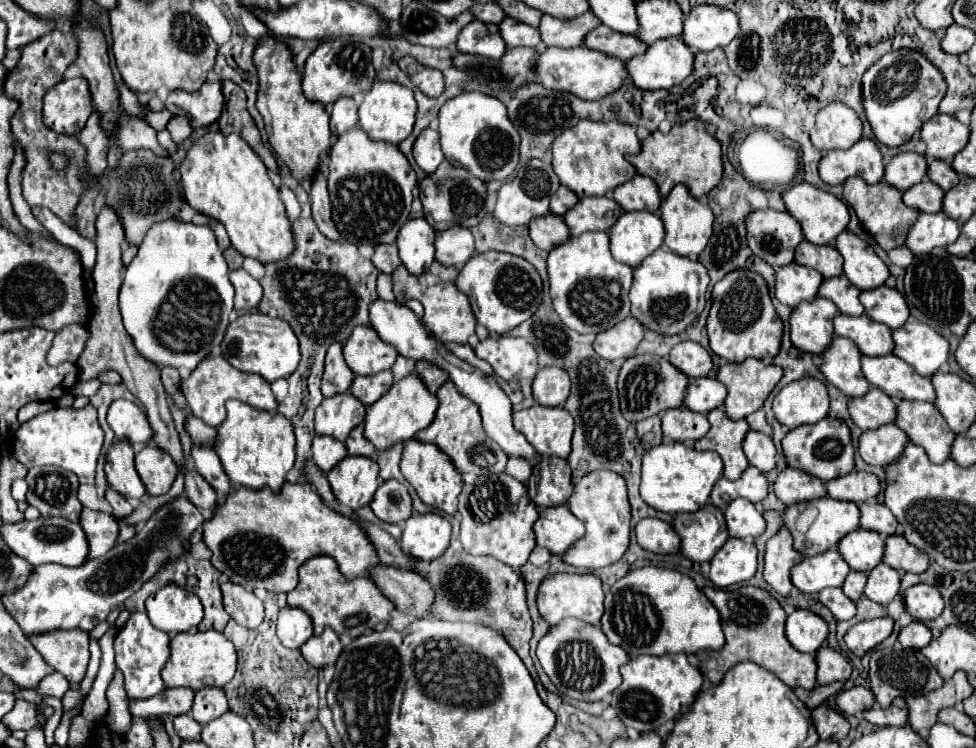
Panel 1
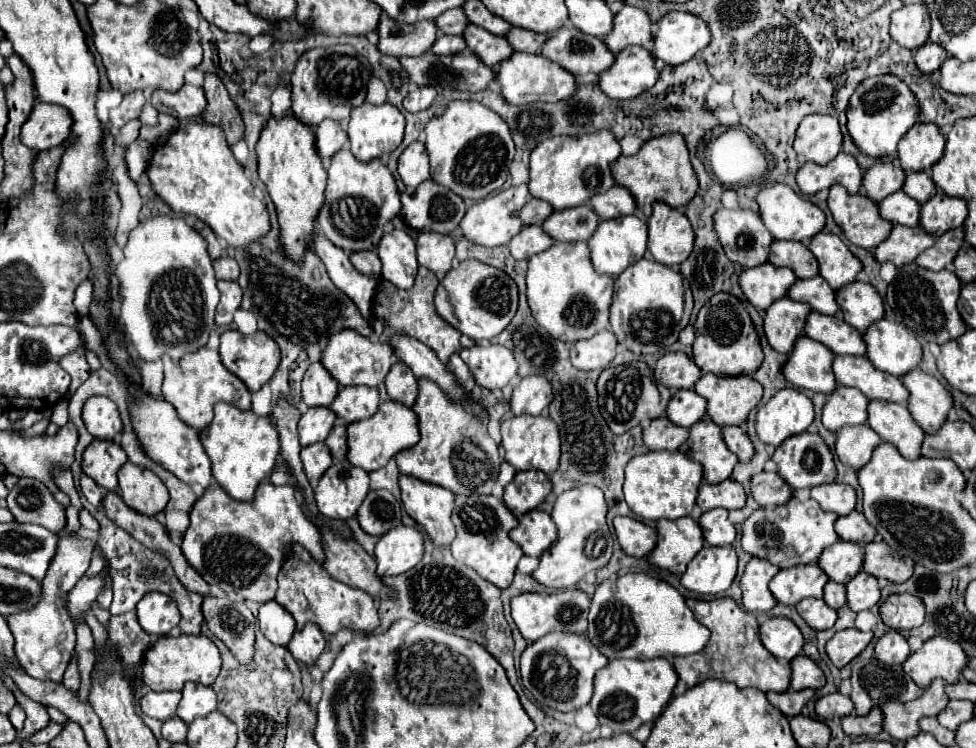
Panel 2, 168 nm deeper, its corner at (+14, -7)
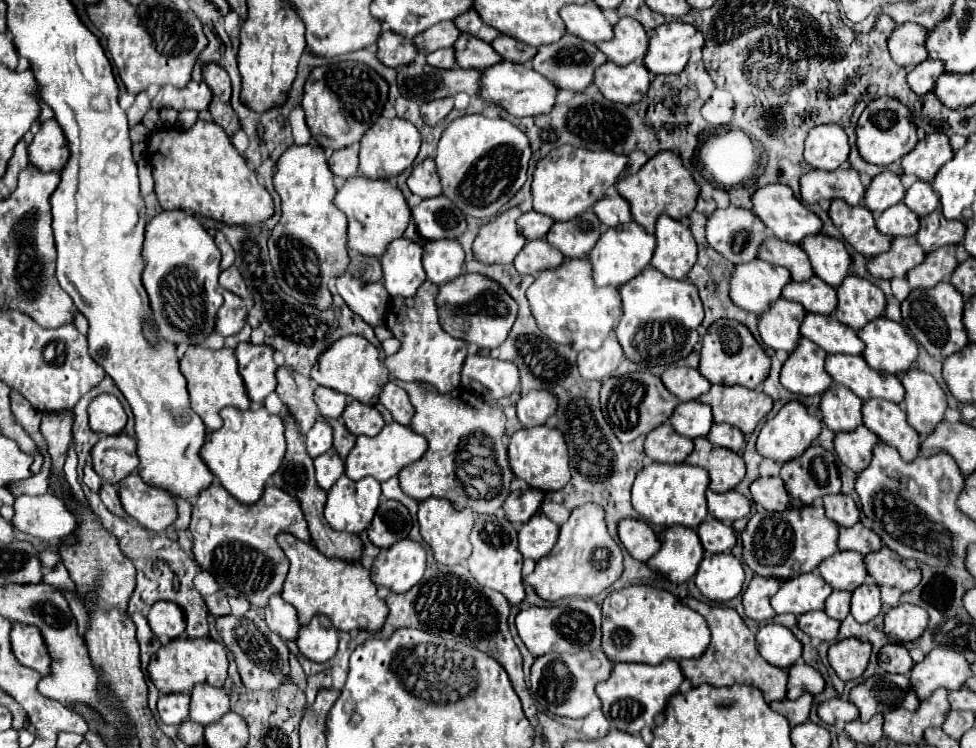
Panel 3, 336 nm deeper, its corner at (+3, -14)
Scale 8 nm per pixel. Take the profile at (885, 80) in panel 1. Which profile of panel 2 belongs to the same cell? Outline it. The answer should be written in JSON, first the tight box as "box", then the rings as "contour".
{"box":[848,75,918,157],"contour":[[[878,75],[862,81],[848,105],[848,133],[854,145],[870,157],[890,157],[896,153],[900,139],[918,119],[918,103],[904,81],[890,75]]]}

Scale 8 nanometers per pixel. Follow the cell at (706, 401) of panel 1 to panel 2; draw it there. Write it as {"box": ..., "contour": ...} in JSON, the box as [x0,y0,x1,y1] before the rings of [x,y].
{"box":[666,389,706,427],"contour":[[[678,389],[668,403],[666,415],[674,425],[690,427],[706,415],[706,399],[698,397],[692,389]]]}

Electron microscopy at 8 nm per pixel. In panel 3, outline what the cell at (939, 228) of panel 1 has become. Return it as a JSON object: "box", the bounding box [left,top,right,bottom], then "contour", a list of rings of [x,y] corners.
{"box":[867,236,925,278],"contour":[[[915,236],[909,238],[895,238],[891,244],[891,250],[885,254],[879,254],[875,258],[869,260],[867,270],[875,276],[875,278],[901,278],[907,274],[907,270],[923,264],[925,260],[925,252],[923,248],[917,244]]]}

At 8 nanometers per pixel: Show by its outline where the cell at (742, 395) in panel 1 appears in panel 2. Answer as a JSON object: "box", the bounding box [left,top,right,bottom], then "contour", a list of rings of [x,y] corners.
{"box":[694,373,762,427],"contour":[[[706,373],[694,385],[694,391],[708,401],[708,415],[718,427],[742,425],[750,409],[762,399],[762,385],[748,375],[726,379]]]}

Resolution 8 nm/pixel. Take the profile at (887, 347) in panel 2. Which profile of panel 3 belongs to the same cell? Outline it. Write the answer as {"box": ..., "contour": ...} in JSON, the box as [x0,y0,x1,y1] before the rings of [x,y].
{"box":[857,316,919,376],"contour":[[[881,316],[869,322],[857,334],[865,342],[863,358],[873,370],[901,376],[915,366],[919,354],[917,342],[901,324]]]}

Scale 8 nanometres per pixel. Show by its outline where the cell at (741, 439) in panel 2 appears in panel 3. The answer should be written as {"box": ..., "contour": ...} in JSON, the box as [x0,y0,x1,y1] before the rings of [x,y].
{"box":[707,424,745,452],"contour":[[[713,424],[707,438],[715,446],[723,446],[723,448],[729,448],[733,452],[741,452],[741,448],[745,444],[745,434],[739,428],[733,428],[729,424]]]}

